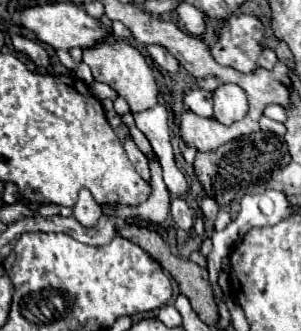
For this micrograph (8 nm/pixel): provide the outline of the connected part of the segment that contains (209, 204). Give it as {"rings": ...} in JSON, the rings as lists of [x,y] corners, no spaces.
{"rings":[[[204,193],[204,197],[202,197],[202,215],[206,219],[206,227],[208,229],[214,229],[214,217],[216,217],[218,211],[220,211],[220,207],[214,201],[214,197],[210,197],[210,195]]]}

